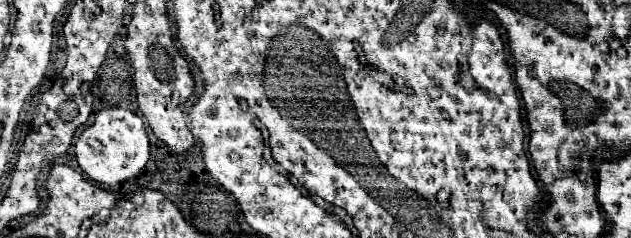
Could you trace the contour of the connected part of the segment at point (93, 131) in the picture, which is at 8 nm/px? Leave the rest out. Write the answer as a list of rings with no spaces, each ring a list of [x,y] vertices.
[[[103,109],[95,115],[93,125],[85,127],[75,143],[79,167],[97,183],[113,187],[143,171],[149,161],[149,137],[141,117],[127,109]]]

